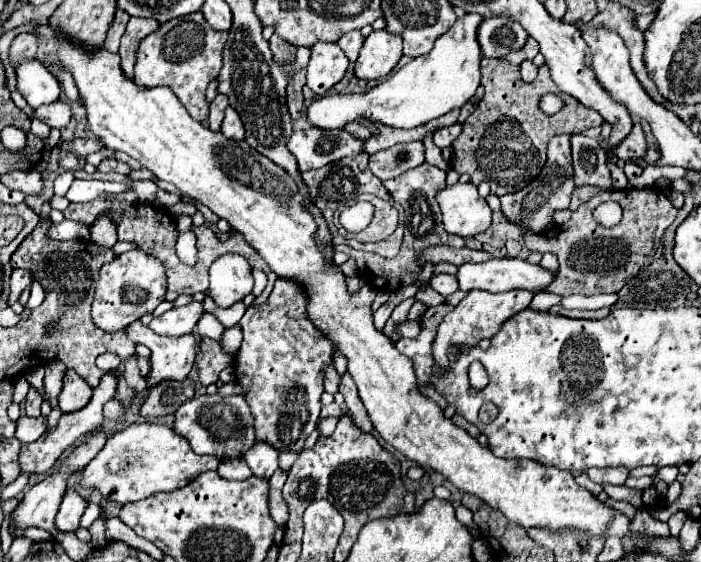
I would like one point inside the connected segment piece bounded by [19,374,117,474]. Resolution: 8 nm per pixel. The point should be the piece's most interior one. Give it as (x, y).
(39, 456)

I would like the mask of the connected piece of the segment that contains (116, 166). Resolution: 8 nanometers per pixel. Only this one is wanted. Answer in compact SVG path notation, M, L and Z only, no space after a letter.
M109 158L109 160L103 160L99 166L97 166L99 172L121 172L121 174L129 174L129 166L121 160L115 160L115 158Z

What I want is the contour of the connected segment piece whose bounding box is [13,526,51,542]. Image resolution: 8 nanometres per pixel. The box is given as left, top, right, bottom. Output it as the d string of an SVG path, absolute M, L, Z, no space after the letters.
M31 526L31 530L23 530L23 534L15 534L13 538L29 538L35 542L43 542L43 540L51 540L51 534L45 530L39 530L37 526Z

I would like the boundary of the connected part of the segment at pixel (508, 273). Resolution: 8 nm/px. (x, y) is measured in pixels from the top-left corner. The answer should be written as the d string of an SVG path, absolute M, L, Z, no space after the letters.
M491 258L479 264L461 264L457 280L458 289L465 292L505 292L515 288L543 292L543 288L553 282L553 276L541 266L529 264L519 258Z

